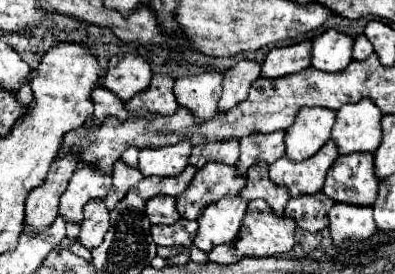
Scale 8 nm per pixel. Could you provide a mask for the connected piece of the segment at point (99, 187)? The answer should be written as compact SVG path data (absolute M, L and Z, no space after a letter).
M78 166L74 172L74 178L70 180L70 186L66 194L60 198L60 216L66 222L80 224L82 222L82 208L96 198L104 198L110 192L110 176L98 174L94 166Z

